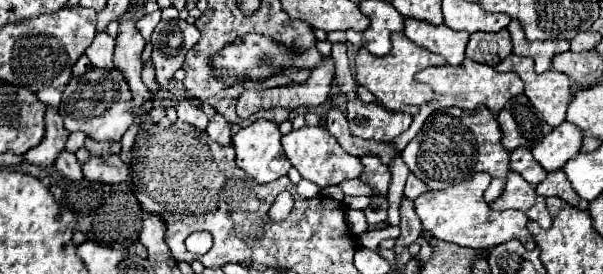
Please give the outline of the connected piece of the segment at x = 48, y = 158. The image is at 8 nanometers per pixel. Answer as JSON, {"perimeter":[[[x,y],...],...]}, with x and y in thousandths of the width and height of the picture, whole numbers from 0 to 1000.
{"perimeter":[[[80,387],[73,438],[76,438],[76,489],[73,489],[70,518],[40,562],[46,599],[73,599],[73,606],[83,606],[90,591],[90,577],[109,533],[113,474],[106,467],[103,423],[96,416],[96,401],[86,394],[86,387]]]}

